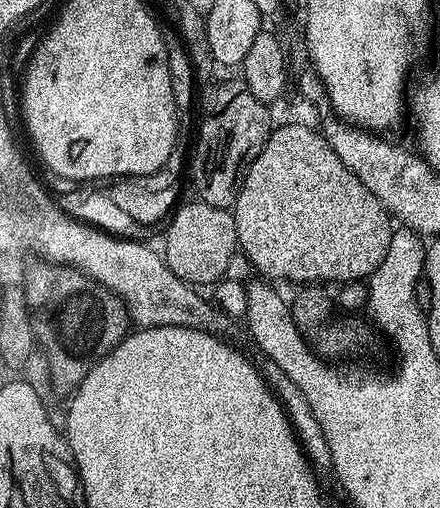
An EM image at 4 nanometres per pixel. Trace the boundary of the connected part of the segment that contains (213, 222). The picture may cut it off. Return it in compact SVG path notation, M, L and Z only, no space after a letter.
M194 200L186 206L177 206L168 222L169 231L165 234L163 257L184 282L197 288L206 288L205 286L212 287L228 275L225 273L233 262L233 253L236 255L239 250L237 225L229 210L220 210L206 202Z

